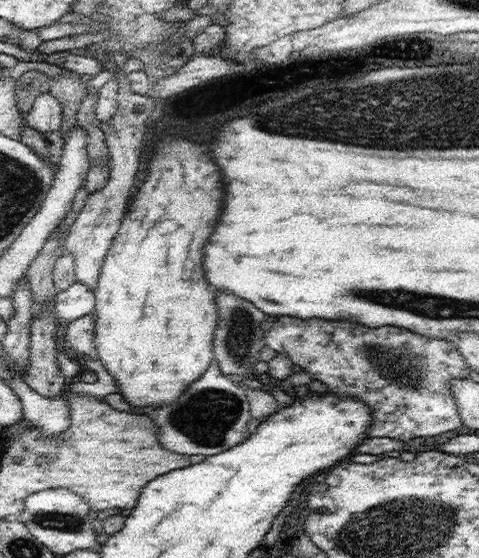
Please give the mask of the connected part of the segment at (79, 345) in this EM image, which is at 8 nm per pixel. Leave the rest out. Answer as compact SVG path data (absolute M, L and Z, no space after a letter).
M86 315L70 322L66 330L65 345L68 359L75 359L89 355L96 358L96 348L94 345L95 318L92 315Z

